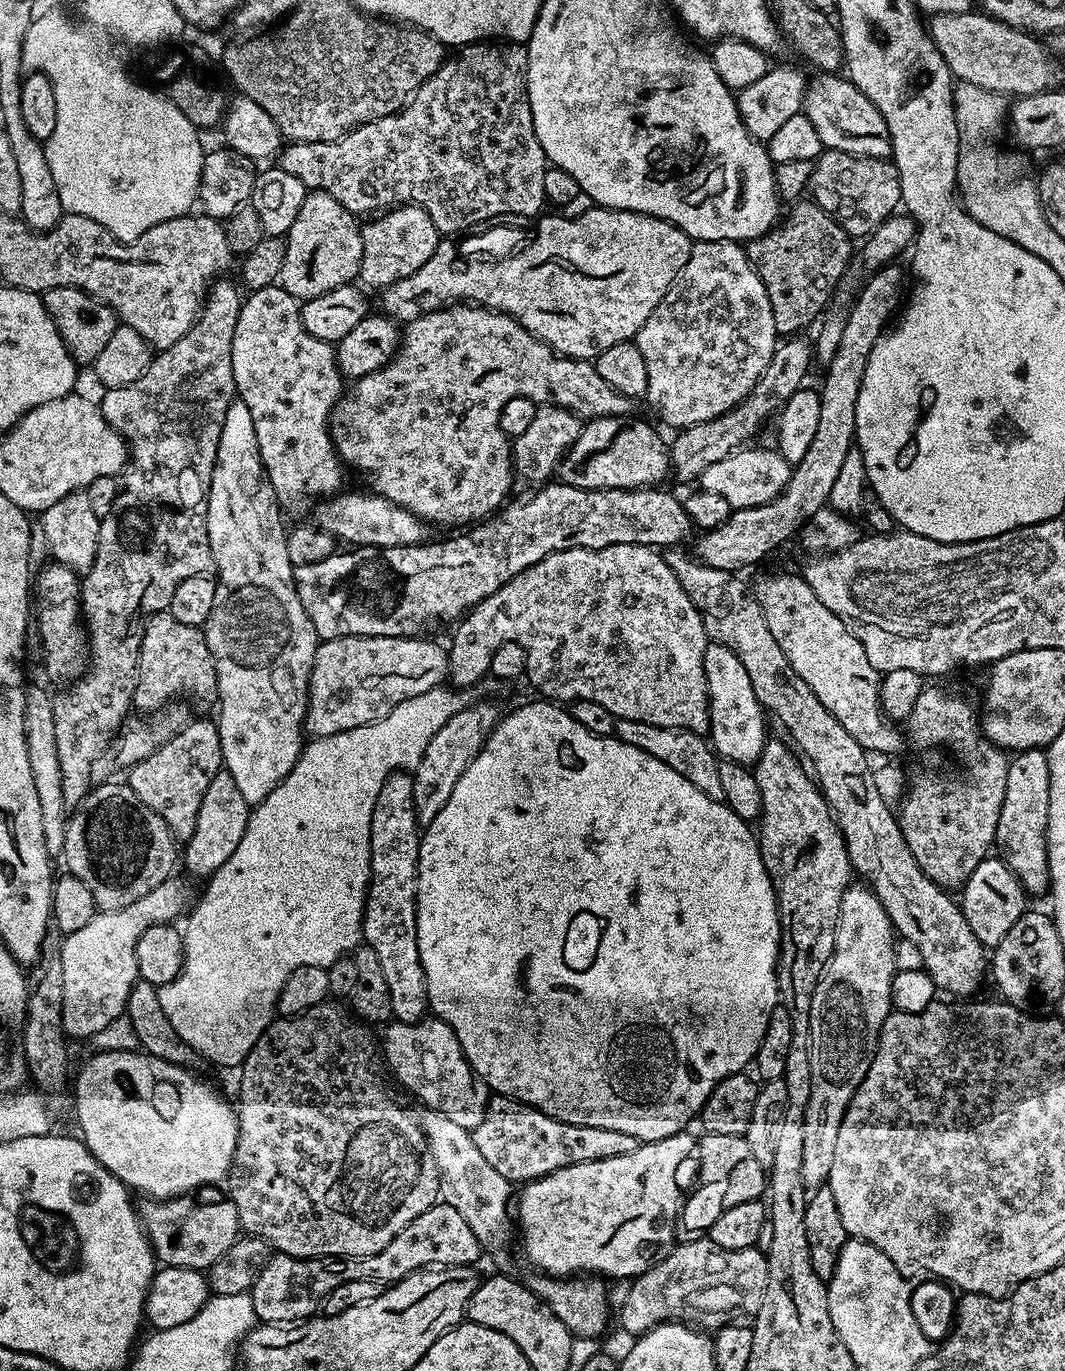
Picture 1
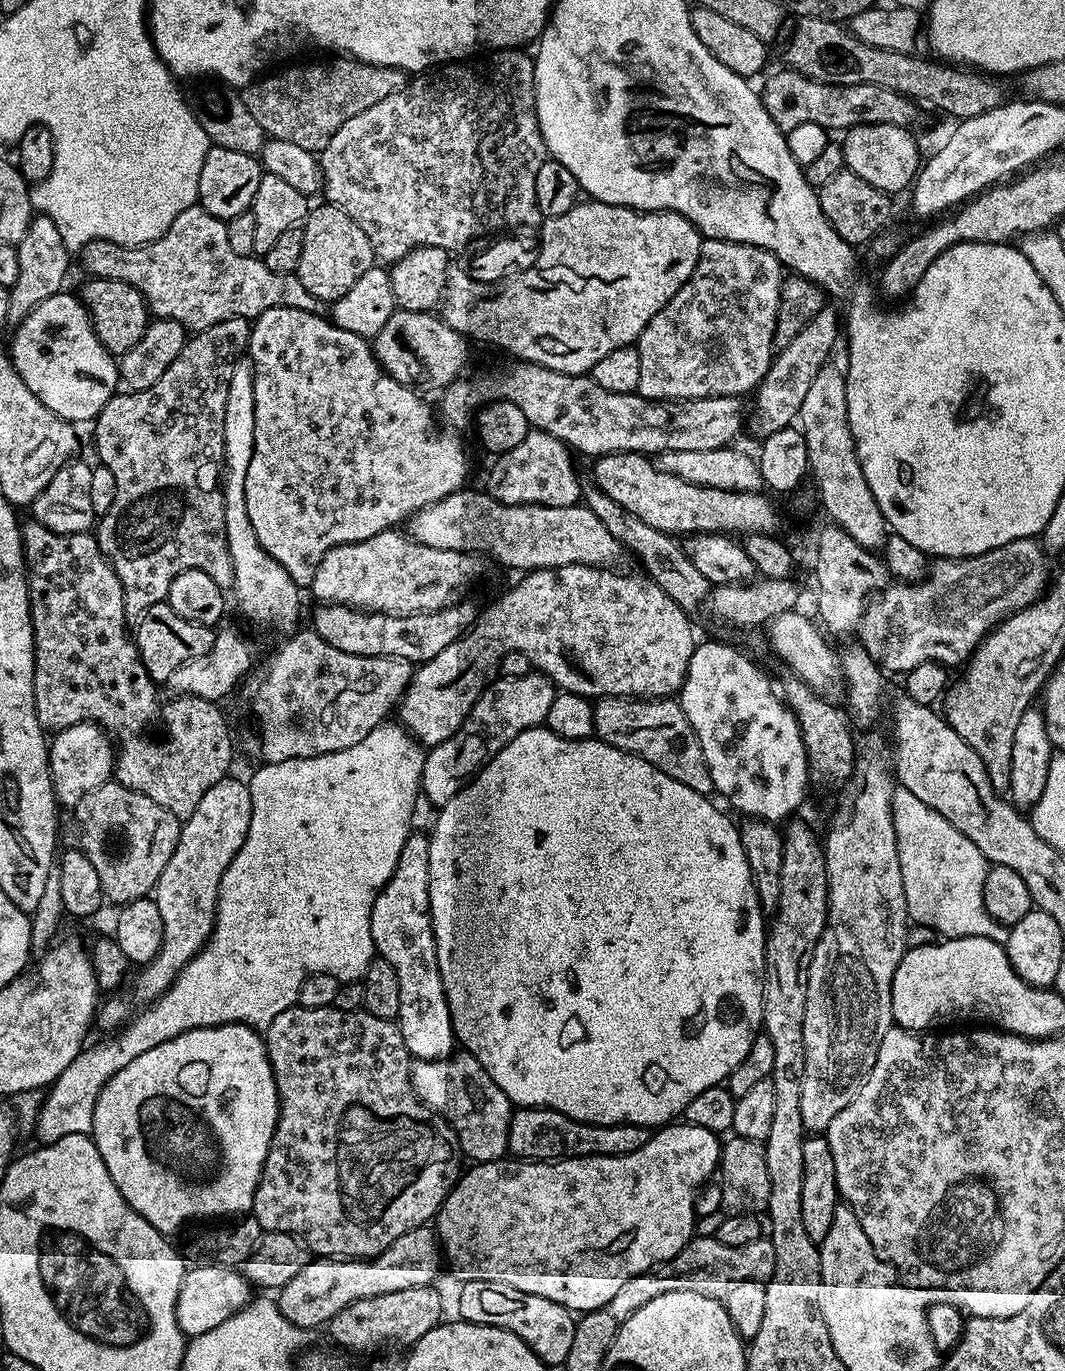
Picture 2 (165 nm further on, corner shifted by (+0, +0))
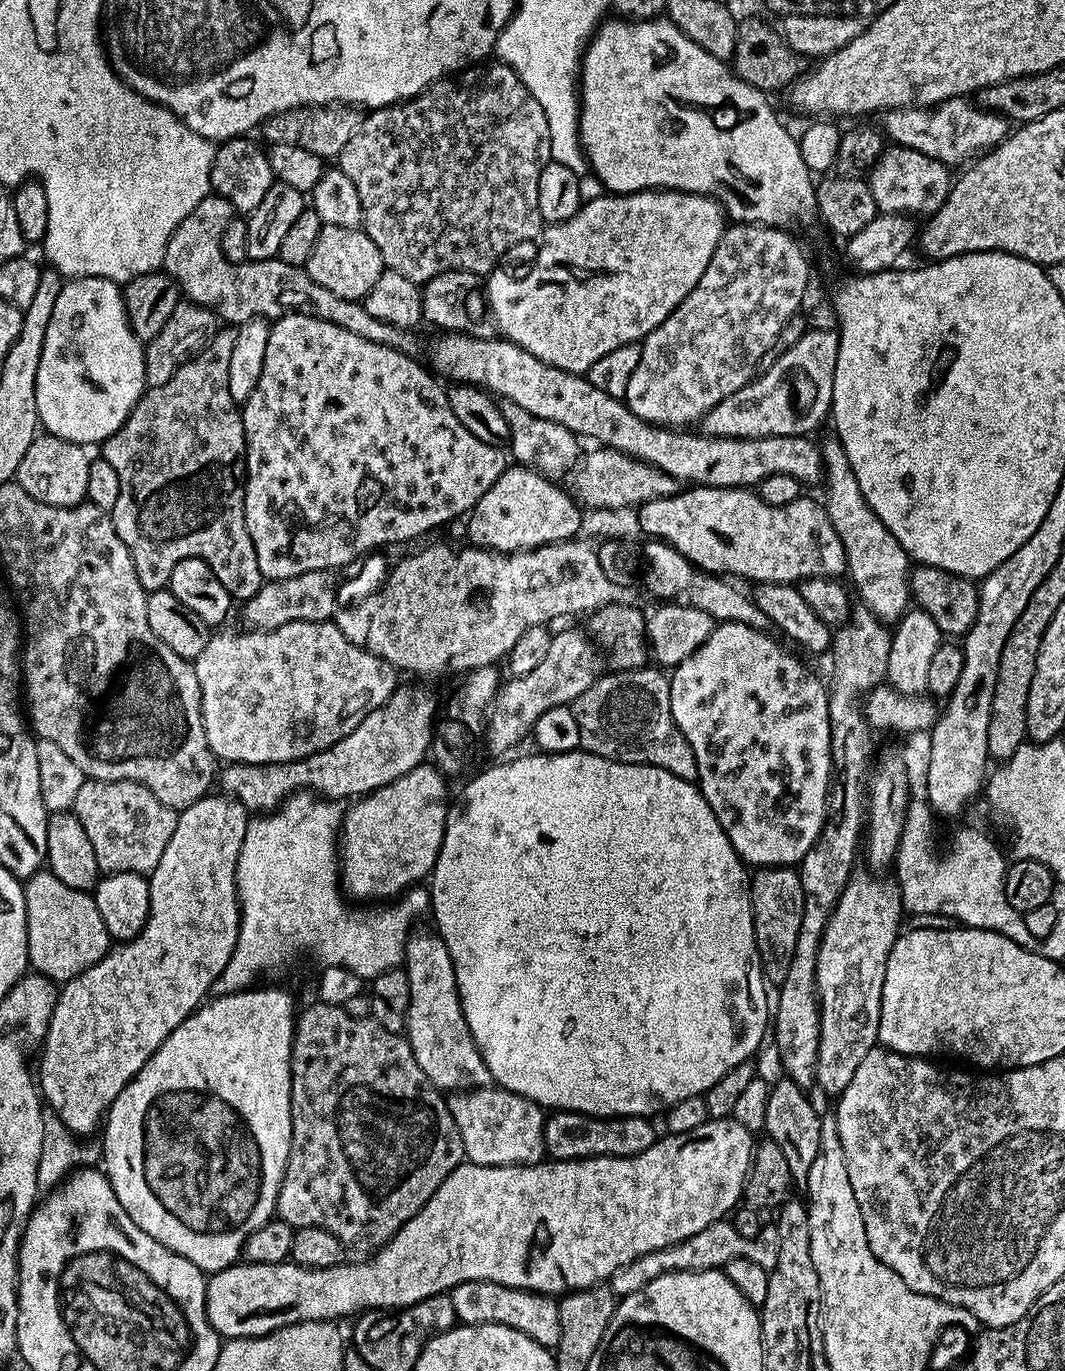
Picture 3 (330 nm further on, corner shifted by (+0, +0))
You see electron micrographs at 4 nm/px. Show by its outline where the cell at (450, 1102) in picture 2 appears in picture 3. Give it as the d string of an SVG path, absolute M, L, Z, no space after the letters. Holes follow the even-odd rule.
M489 1086L471 1090L456 1090L447 1097L448 1109L458 1126L464 1155L471 1163L482 1166L506 1166L507 1164L539 1164L545 1159L544 1122L545 1109L525 1096L519 1096L505 1088Z

